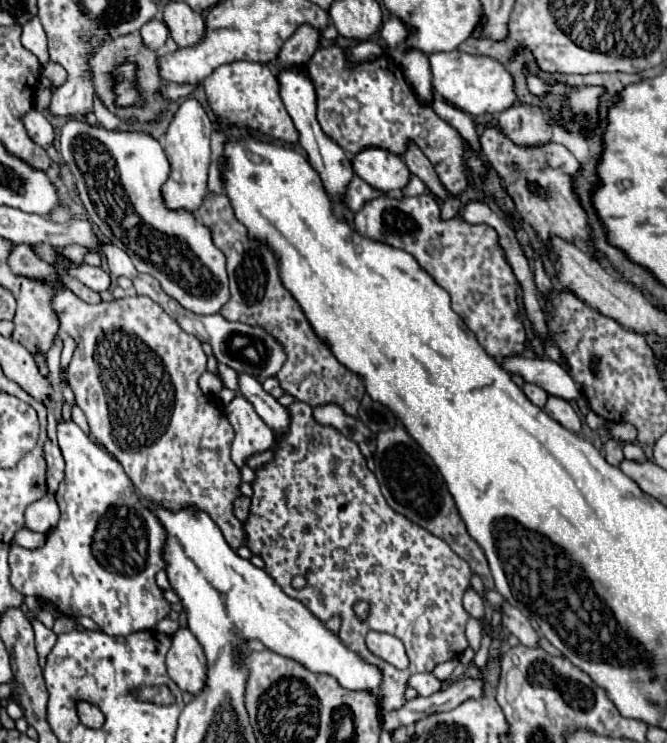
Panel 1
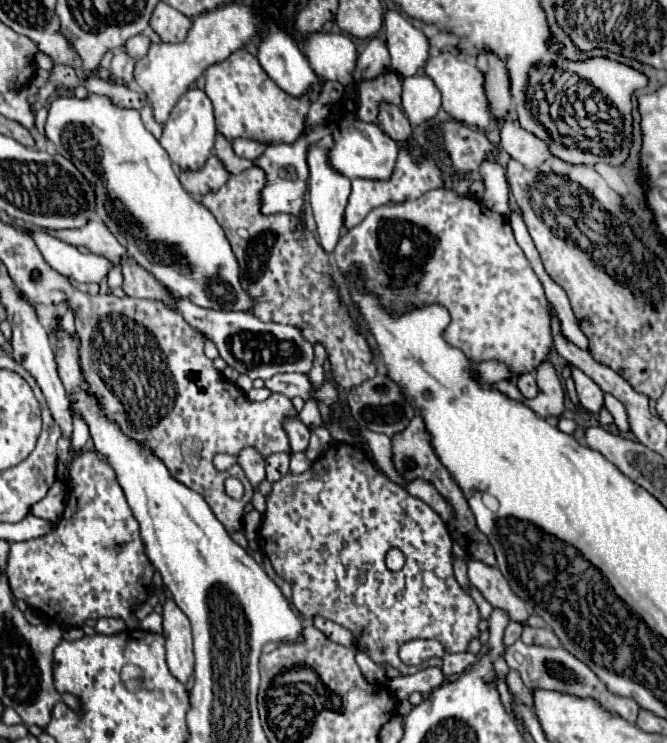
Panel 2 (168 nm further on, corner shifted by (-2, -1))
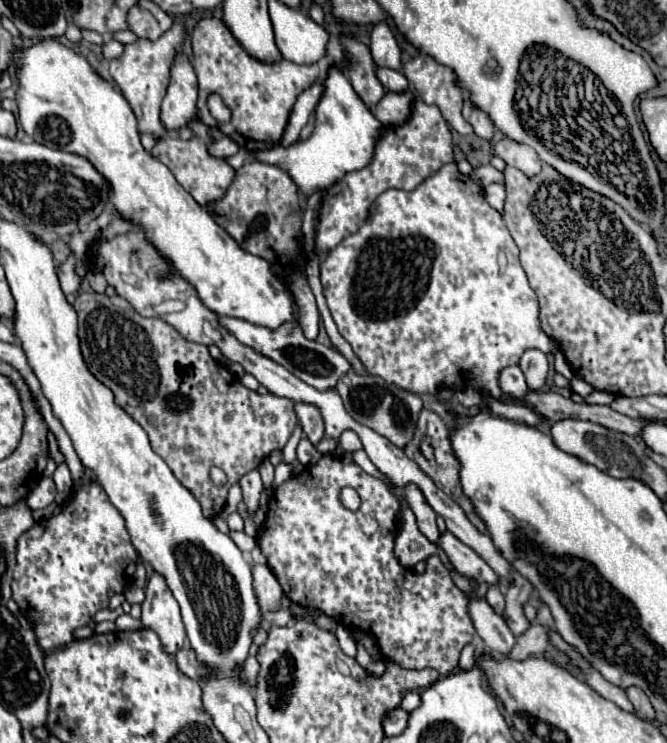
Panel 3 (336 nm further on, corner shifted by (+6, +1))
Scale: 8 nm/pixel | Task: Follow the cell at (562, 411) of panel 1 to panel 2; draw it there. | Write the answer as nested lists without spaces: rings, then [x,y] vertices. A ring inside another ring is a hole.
[[[543,362],[537,368],[537,384],[539,384],[539,394],[533,400],[525,400],[525,404],[543,418],[551,416],[561,418],[565,412],[565,392],[561,380],[557,378],[549,362]]]

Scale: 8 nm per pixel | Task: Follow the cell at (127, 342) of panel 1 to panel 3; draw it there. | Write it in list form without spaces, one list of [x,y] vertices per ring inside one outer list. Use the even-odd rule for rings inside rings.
[[[81,292],[75,300],[75,310],[79,314],[81,352],[89,372],[101,380],[115,394],[115,402],[143,426],[143,430],[149,434],[151,448],[167,462],[175,478],[197,498],[203,514],[207,518],[219,516],[227,500],[227,490],[243,474],[259,468],[269,452],[283,450],[297,426],[297,416],[293,412],[295,402],[275,394],[261,396],[245,388],[227,366],[209,356],[207,346],[187,342],[161,318],[139,316],[121,296],[109,298],[97,292]],[[211,466],[219,466],[227,474],[225,486],[217,488],[211,482]]]

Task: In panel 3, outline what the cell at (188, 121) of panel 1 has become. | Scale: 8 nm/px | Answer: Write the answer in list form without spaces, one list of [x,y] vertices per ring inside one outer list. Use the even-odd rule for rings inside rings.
[[[183,52],[175,54],[171,66],[171,80],[161,104],[161,122],[167,130],[187,126],[197,118],[197,82],[195,70]]]

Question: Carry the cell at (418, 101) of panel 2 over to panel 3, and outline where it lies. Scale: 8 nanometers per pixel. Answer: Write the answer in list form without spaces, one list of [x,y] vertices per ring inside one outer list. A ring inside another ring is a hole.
[[[407,90],[403,94],[395,94],[395,92],[387,92],[379,104],[375,106],[373,114],[375,118],[385,124],[385,126],[393,126],[393,124],[401,124],[409,118],[411,114],[411,102],[413,102],[413,92]]]

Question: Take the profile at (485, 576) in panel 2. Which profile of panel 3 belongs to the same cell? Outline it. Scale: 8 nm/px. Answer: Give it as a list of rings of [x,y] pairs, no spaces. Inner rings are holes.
[[[449,530],[439,534],[439,546],[447,554],[447,558],[451,560],[455,570],[461,572],[463,576],[475,578],[477,582],[489,582],[489,584],[497,582],[497,574],[491,570],[491,566],[487,562],[483,562],[479,558],[479,554],[475,554],[475,550],[471,550],[467,544],[463,544],[459,538],[455,538]]]

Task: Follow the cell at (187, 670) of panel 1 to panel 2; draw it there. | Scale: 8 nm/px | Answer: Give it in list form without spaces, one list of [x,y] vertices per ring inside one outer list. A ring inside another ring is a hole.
[[[167,600],[163,606],[163,636],[167,640],[167,666],[179,682],[187,684],[195,666],[191,624],[173,600]]]

